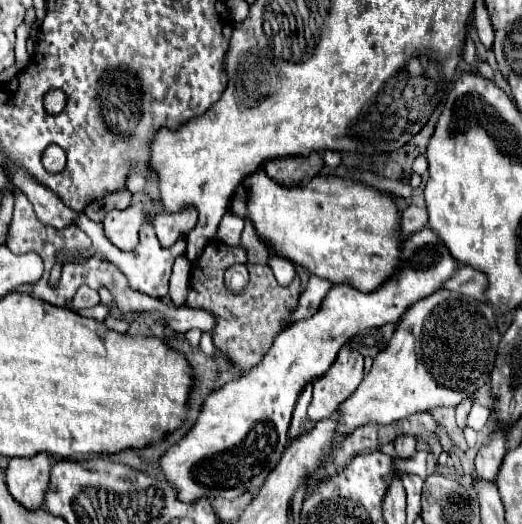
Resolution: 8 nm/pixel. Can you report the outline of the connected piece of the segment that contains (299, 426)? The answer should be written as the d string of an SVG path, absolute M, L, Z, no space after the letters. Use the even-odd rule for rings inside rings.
M307 383L305 389L301 391L301 395L299 395L299 401L297 401L297 407L295 407L295 413L293 413L293 419L291 419L289 441L297 439L301 433L307 433L313 427L313 423L307 421L307 407L309 407L309 401L311 401L311 391L313 391L313 385Z

